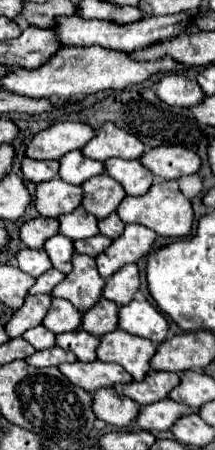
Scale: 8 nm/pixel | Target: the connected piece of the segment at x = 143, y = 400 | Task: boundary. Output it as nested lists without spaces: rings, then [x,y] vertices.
[[[150,371],[144,381],[140,381],[140,383],[132,381],[128,385],[116,385],[114,389],[120,395],[130,397],[138,405],[150,405],[150,403],[156,403],[156,401],[166,399],[168,393],[176,387],[176,383],[180,383],[180,377],[176,373]]]

